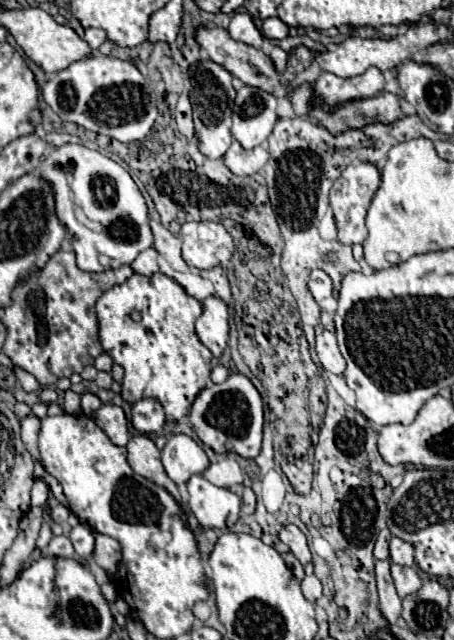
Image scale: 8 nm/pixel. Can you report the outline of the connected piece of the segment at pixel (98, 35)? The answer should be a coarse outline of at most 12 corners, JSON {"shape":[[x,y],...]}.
{"shape":[[85,30],[83,40],[93,52],[107,40],[103,30]]}

